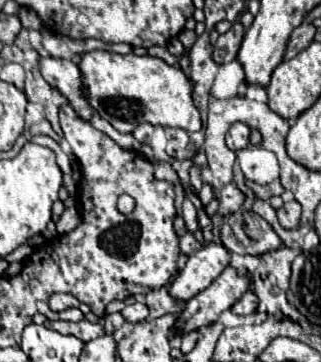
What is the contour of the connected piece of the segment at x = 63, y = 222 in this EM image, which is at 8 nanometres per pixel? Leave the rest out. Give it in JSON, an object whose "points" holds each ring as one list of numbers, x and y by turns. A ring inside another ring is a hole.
{"points":[[74,206,65,209,59,220,56,222,56,229,59,235,65,235,78,226,81,221,79,209]]}

